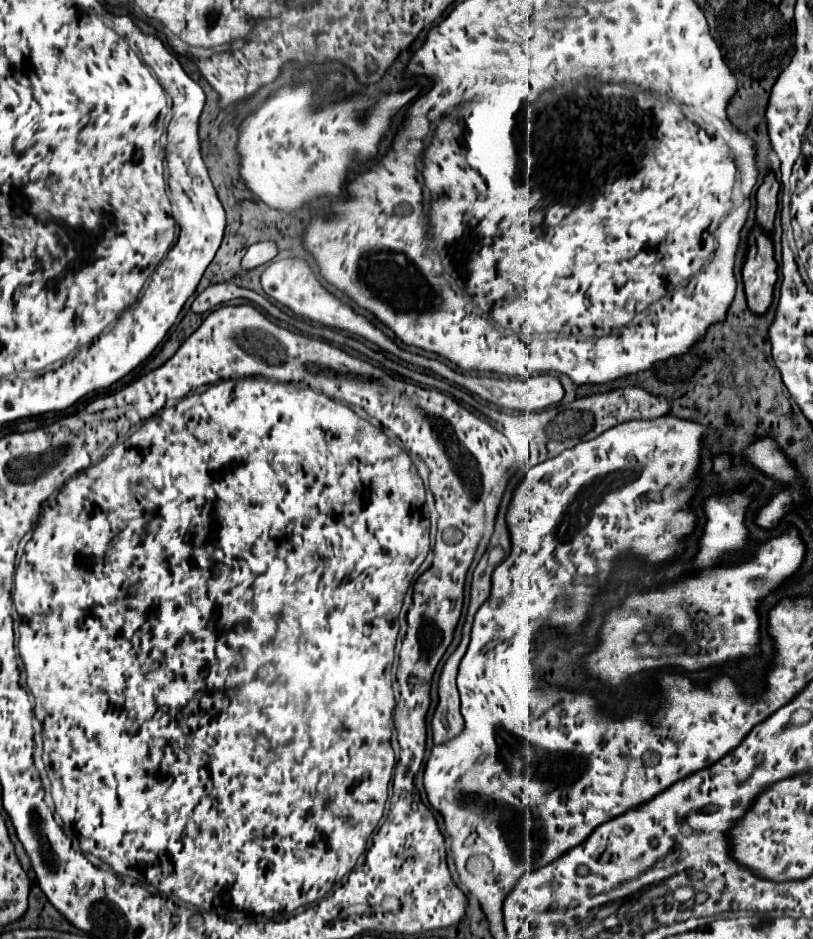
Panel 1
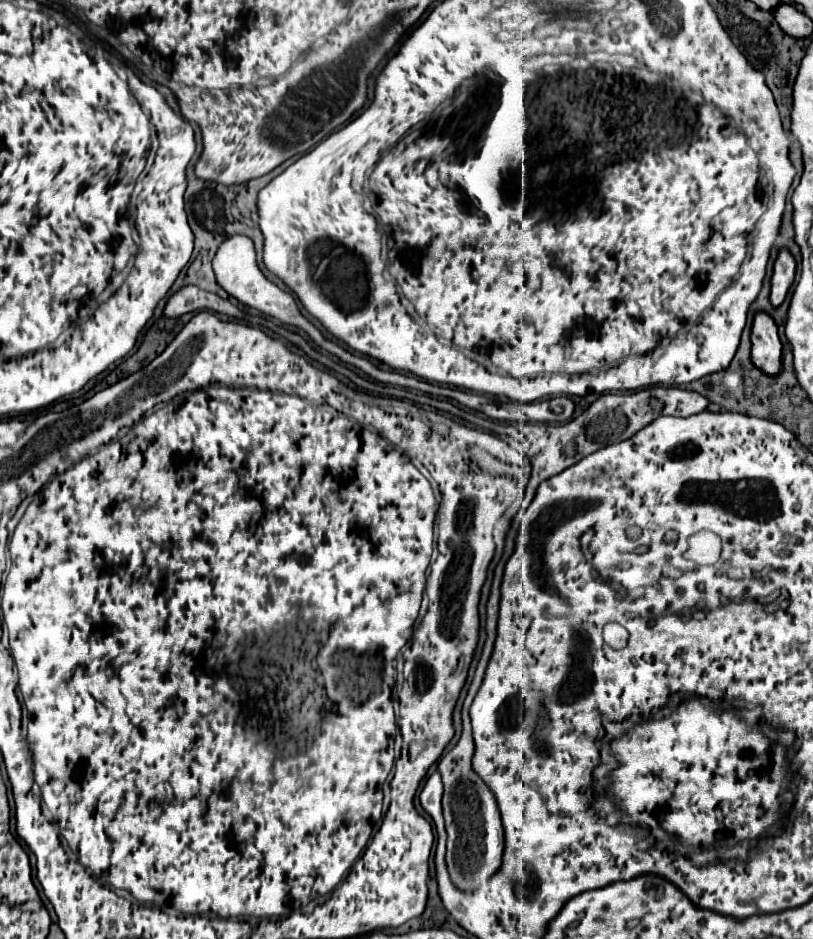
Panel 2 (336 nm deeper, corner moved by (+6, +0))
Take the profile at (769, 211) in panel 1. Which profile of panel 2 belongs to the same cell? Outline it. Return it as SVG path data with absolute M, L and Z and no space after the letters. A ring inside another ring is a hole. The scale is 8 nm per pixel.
M780 248L776 254L776 260L774 260L772 278L770 278L770 286L772 286L770 302L774 306L780 306L784 302L786 292L794 280L794 274L796 274L796 262L794 262L792 254L786 248Z

